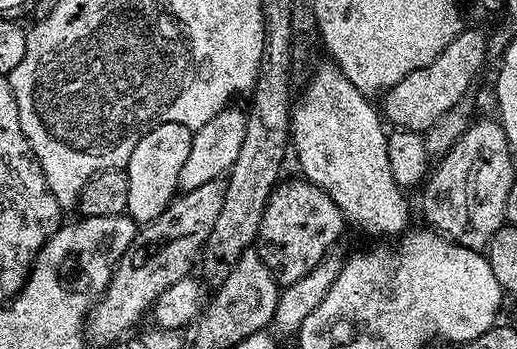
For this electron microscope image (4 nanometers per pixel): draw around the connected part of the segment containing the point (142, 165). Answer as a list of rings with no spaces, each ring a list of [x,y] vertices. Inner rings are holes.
[[[159,124],[135,144],[127,167],[129,191],[127,192],[128,217],[138,224],[153,222],[169,208],[170,202],[178,197],[177,177],[187,164],[187,152],[191,152],[193,131],[183,124]]]

